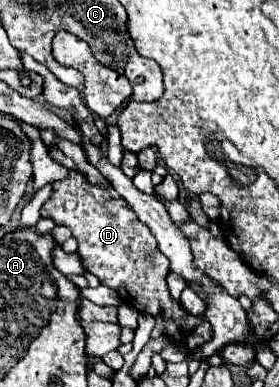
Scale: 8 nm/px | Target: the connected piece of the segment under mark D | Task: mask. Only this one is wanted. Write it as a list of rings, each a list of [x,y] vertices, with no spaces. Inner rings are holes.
[[[69,172],[69,176],[61,182],[53,182],[53,196],[43,204],[41,216],[49,216],[55,220],[55,224],[65,224],[71,228],[73,238],[79,242],[79,256],[85,264],[85,268],[101,278],[101,284],[117,290],[121,300],[129,306],[133,306],[139,312],[147,312],[153,318],[163,316],[163,334],[179,348],[187,350],[187,354],[197,352],[203,344],[211,342],[211,326],[205,318],[197,318],[183,310],[179,300],[175,300],[167,290],[166,276],[169,273],[169,260],[158,248],[158,243],[151,230],[135,216],[135,212],[127,206],[127,202],[115,192],[105,190],[99,186],[93,186],[87,182],[87,178],[79,172]]]

